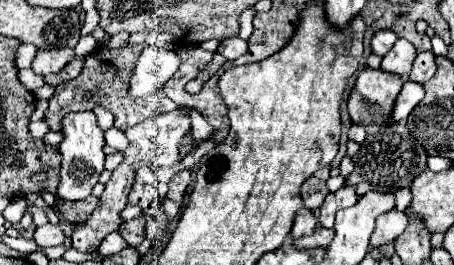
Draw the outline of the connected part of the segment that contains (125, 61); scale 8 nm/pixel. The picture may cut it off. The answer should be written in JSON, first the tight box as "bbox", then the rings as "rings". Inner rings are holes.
{"bbox":[43,43,153,132],"rings":[[[145,43],[125,46],[121,50],[97,48],[99,52],[93,52],[93,54],[85,56],[85,64],[81,74],[75,80],[69,80],[69,82],[57,86],[53,98],[49,100],[49,108],[47,108],[45,118],[43,118],[47,122],[47,126],[49,126],[49,130],[59,132],[61,118],[65,114],[79,112],[79,110],[93,110],[95,104],[101,104],[101,106],[105,106],[107,110],[111,110],[115,114],[115,128],[119,128],[119,130],[127,130],[129,126],[135,126],[141,120],[145,120],[147,116],[151,116],[153,106],[149,104],[149,100],[133,100],[127,94],[131,70],[137,66],[137,58],[141,56],[141,52],[145,48]],[[93,92],[95,92],[95,102],[91,98]]]}

